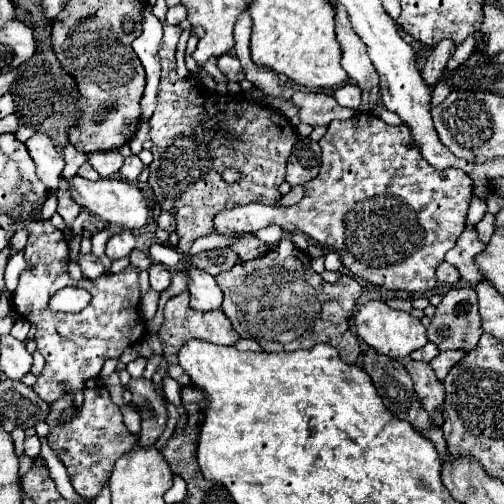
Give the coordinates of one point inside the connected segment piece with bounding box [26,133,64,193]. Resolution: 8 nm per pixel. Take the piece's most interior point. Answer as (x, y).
(49, 163)

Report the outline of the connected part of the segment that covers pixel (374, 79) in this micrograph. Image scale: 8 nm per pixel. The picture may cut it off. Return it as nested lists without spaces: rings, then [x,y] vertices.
[[[336,5],[336,39],[342,49],[342,67],[360,91],[370,91],[378,85],[378,73],[366,53],[366,45],[356,37],[346,17],[344,7]]]

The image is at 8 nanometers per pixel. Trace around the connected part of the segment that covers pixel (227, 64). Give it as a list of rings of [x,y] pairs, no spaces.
[[[226,53],[224,57],[220,57],[218,67],[228,77],[228,81],[244,81],[246,79],[244,71],[242,71],[242,65],[240,65],[240,61],[234,53]]]

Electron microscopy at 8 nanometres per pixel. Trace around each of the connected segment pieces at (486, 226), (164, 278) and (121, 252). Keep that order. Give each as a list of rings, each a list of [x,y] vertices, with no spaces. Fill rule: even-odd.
[[[484,213],[482,221],[476,225],[476,231],[480,235],[480,241],[486,243],[492,237],[492,231],[494,231],[494,215],[492,213]]]
[[[152,263],[152,265],[148,267],[148,273],[150,273],[150,287],[152,287],[154,291],[162,293],[162,291],[170,285],[172,275],[170,275],[170,271],[168,271],[164,265]]]
[[[130,231],[114,233],[106,243],[106,255],[112,261],[120,259],[120,257],[128,257],[132,249],[134,249],[134,235]]]

